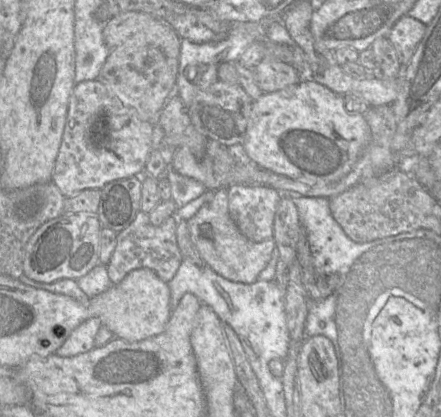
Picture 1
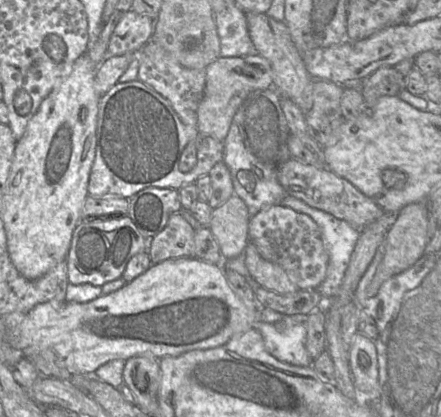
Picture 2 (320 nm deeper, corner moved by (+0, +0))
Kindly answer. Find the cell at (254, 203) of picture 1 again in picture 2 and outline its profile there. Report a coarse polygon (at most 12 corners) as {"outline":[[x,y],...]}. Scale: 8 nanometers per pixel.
{"outline":[[275,204],[250,217],[249,243],[299,289],[329,255],[310,216]]}

